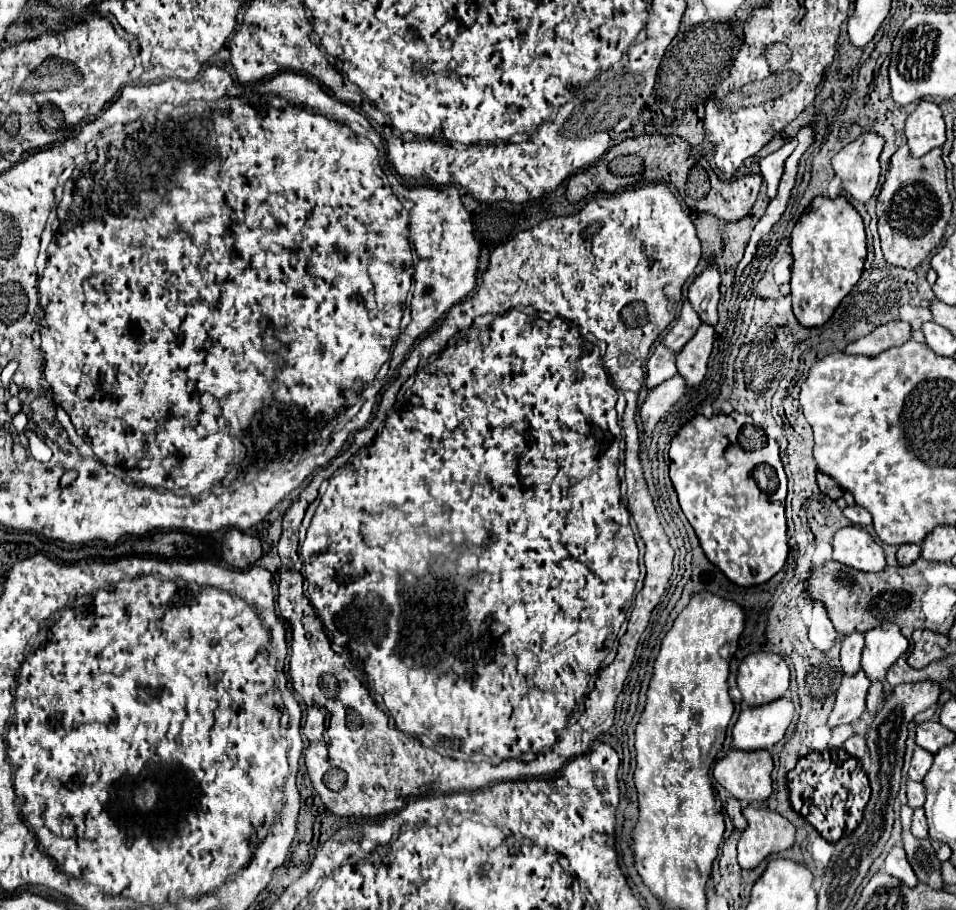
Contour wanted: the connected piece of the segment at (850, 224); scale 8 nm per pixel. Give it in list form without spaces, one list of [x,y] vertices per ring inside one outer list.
[[[838,196],[836,200],[830,198],[814,198],[812,204],[804,210],[800,220],[796,222],[792,230],[792,310],[800,326],[804,328],[816,328],[822,326],[830,320],[838,304],[844,300],[844,296],[856,286],[856,282],[862,276],[864,260],[866,260],[866,234],[864,234],[864,224],[860,214],[852,208],[852,204],[844,198]]]

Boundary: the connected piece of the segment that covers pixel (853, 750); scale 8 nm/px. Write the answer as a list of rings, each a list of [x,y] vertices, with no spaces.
[[[850,736],[846,742],[844,742],[844,750],[850,754],[850,756],[854,756],[854,758],[864,758],[864,754],[866,754],[866,740],[864,740],[864,736]]]

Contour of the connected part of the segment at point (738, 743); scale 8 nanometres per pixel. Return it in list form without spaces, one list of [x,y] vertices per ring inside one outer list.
[[[790,698],[744,710],[732,726],[732,744],[736,750],[770,750],[778,744],[792,722],[794,706]]]

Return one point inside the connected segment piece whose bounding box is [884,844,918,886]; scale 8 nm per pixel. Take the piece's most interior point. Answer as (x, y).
(896, 864)

